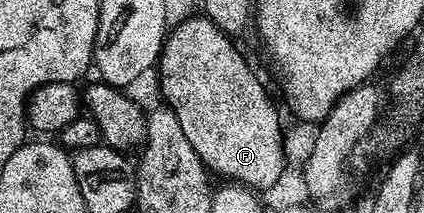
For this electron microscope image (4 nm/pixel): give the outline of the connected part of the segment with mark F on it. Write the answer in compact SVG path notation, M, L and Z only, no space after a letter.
M199 17L184 18L177 26L175 23L164 39L158 63L161 96L168 109L178 116L178 124L182 124L186 140L190 140L190 148L198 152L213 175L221 174L224 177L221 179L229 183L263 192L284 174L284 130L280 127L280 114L243 52L232 43L235 41L208 17Z

